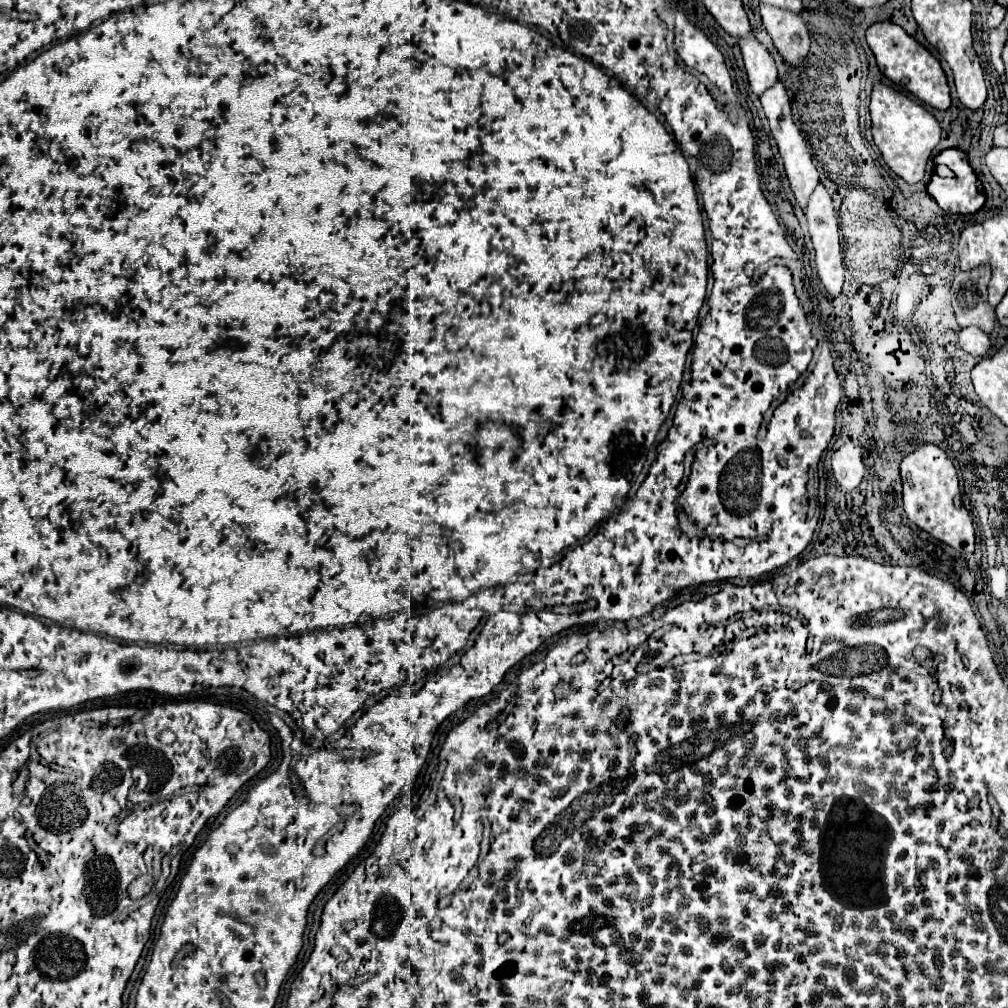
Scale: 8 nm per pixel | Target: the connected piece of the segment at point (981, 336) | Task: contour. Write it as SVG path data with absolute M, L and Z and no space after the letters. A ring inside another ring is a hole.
M966 327L966 329L960 331L960 347L966 353L970 353L970 355L980 359L980 357L990 353L992 345L990 345L990 337L984 331L980 331L976 327Z

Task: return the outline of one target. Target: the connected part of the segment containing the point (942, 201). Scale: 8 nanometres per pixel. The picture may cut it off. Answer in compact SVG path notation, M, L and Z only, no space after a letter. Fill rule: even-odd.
M946 149L934 157L934 163L944 163L952 169L952 179L932 175L928 183L928 193L946 213L976 213L986 203L982 183L978 181L974 169L970 167L966 153L960 149Z

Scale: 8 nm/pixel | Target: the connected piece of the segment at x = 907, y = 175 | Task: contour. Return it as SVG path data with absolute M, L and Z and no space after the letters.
M878 83L872 89L870 119L872 119L872 139L880 149L886 165L906 183L922 181L930 153L940 143L942 133L934 115L928 113L916 99L904 95L902 91Z

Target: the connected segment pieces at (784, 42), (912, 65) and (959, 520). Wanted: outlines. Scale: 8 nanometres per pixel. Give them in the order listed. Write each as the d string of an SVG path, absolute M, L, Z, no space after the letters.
M760 5L762 23L774 41L784 63L796 69L810 51L810 33L800 15L782 13L782 9L770 9L770 5Z
M874 23L866 31L866 41L876 57L876 63L880 71L898 87L904 87L914 97L918 97L922 103L934 107L934 109L948 109L950 107L950 87L946 81L946 75L940 67L940 61L922 47L916 39L912 39L902 27L894 23Z
M924 443L910 455L906 455L900 463L900 475L904 483L904 511L912 523L920 529L928 531L938 541L954 547L960 553L974 551L974 525L972 519L960 499L958 475L952 461L946 453L934 445Z

